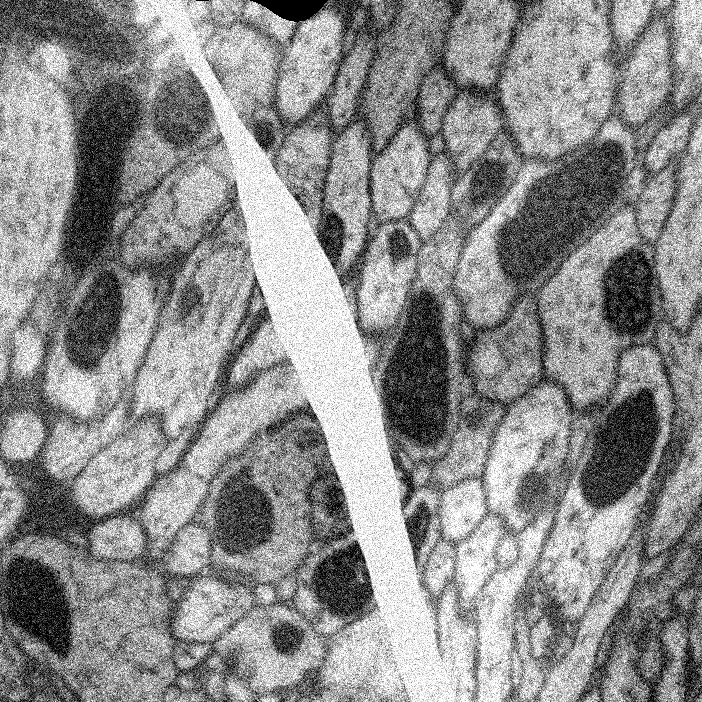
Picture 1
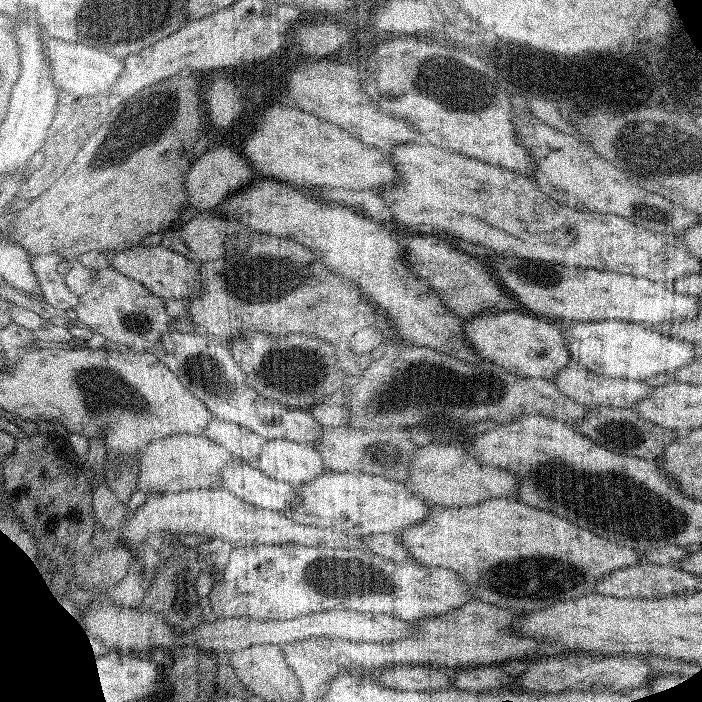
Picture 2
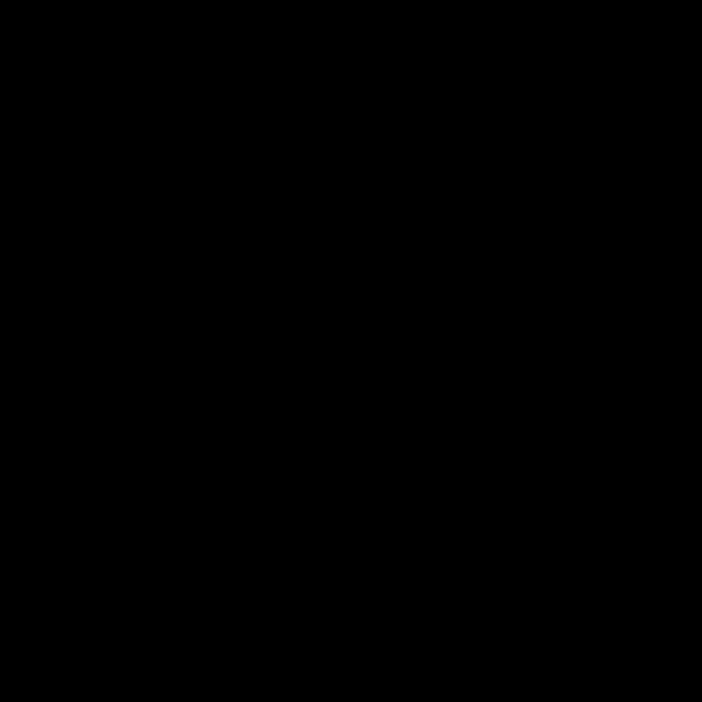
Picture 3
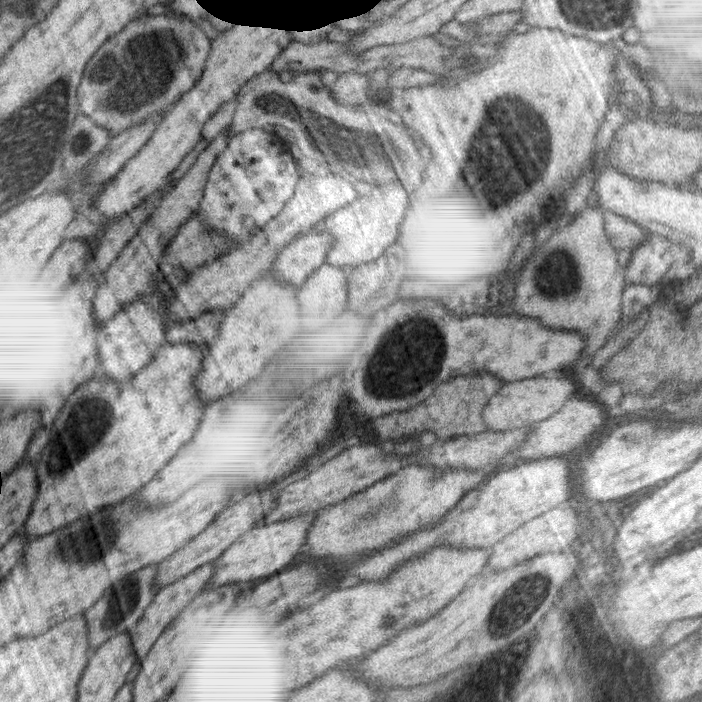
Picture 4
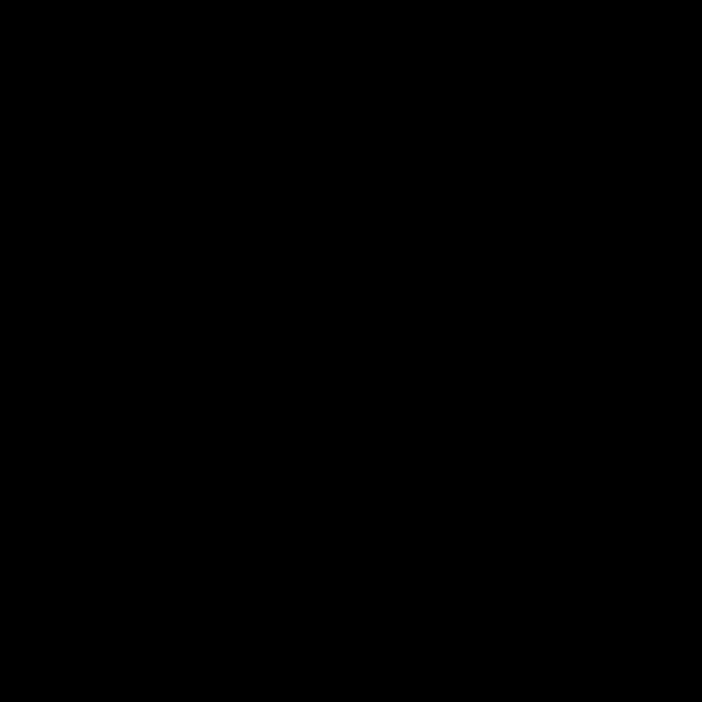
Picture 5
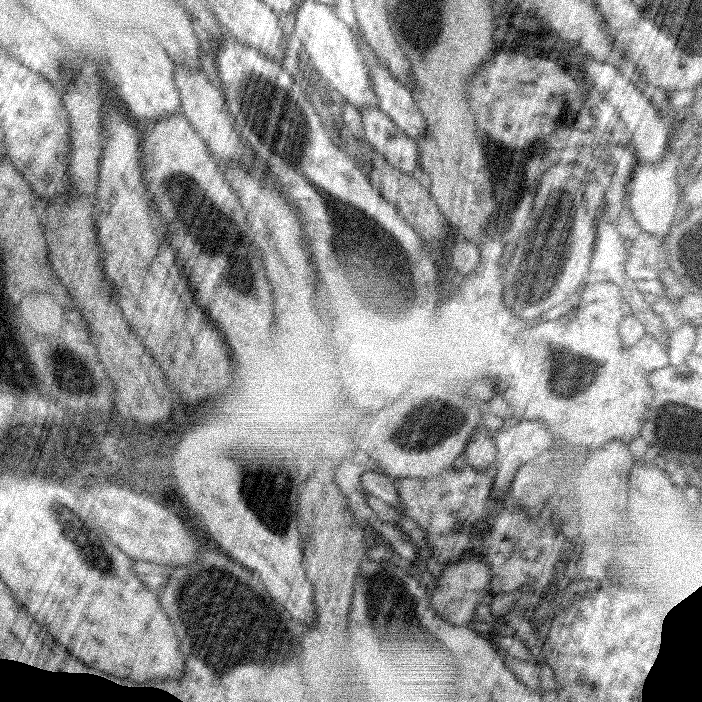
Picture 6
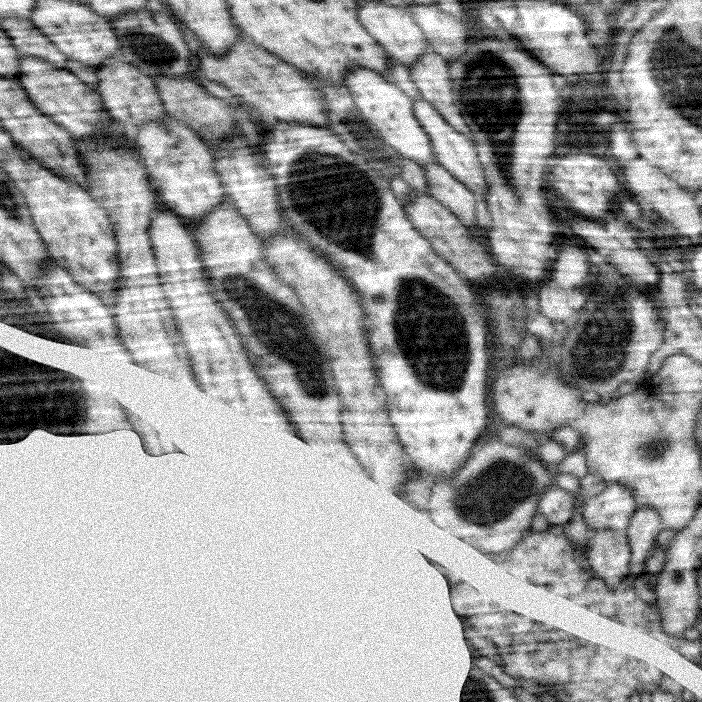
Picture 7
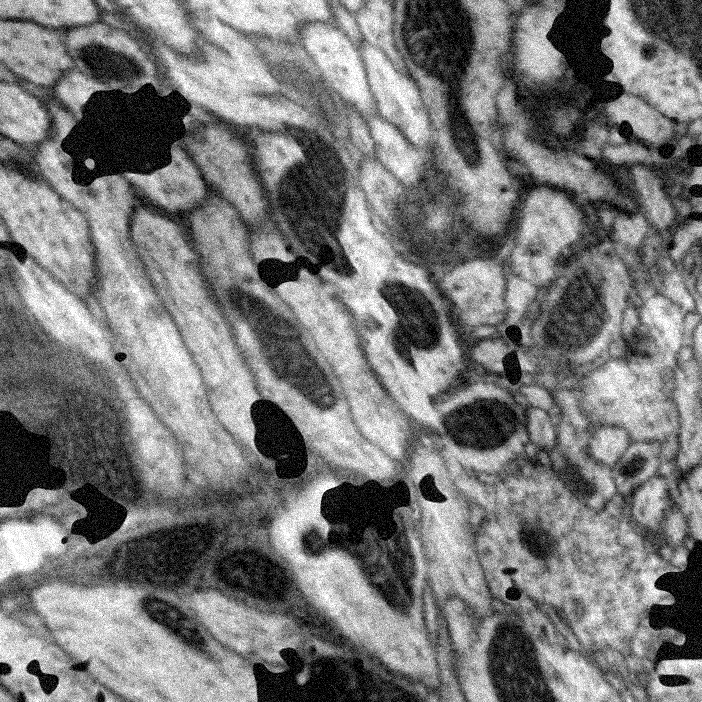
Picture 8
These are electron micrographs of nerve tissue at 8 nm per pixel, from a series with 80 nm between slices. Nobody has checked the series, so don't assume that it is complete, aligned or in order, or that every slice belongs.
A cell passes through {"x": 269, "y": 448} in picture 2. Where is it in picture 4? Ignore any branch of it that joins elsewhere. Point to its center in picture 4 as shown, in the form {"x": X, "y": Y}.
{"x": 319, "y": 299}

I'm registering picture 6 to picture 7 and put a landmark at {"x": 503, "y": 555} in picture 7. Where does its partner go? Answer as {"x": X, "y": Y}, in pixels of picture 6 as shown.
{"x": 419, "y": 481}

